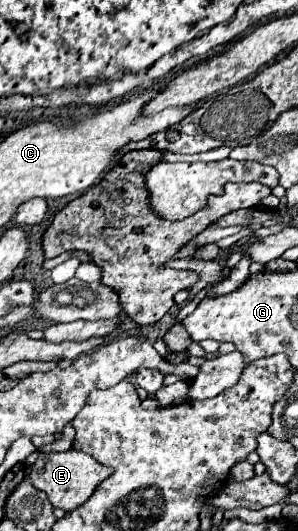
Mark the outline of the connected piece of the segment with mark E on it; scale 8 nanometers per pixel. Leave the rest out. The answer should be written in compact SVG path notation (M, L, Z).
M70 448L68 452L60 452L60 454L56 454L56 452L40 454L38 460L28 468L28 478L38 490L46 492L46 496L54 508L62 508L62 510L70 512L78 506L82 506L94 494L96 486L102 480L106 480L112 472L114 472L114 468L104 466L104 464L96 462L92 456L86 456L84 452Z

